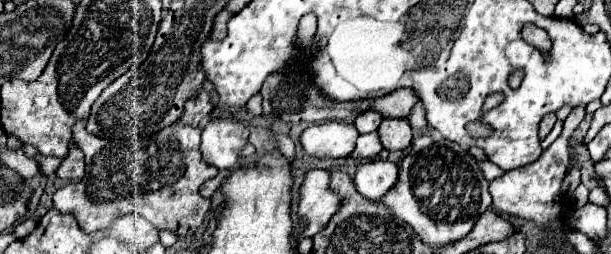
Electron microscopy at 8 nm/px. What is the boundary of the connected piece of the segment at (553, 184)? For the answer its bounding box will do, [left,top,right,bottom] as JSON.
[489,106,585,232]

